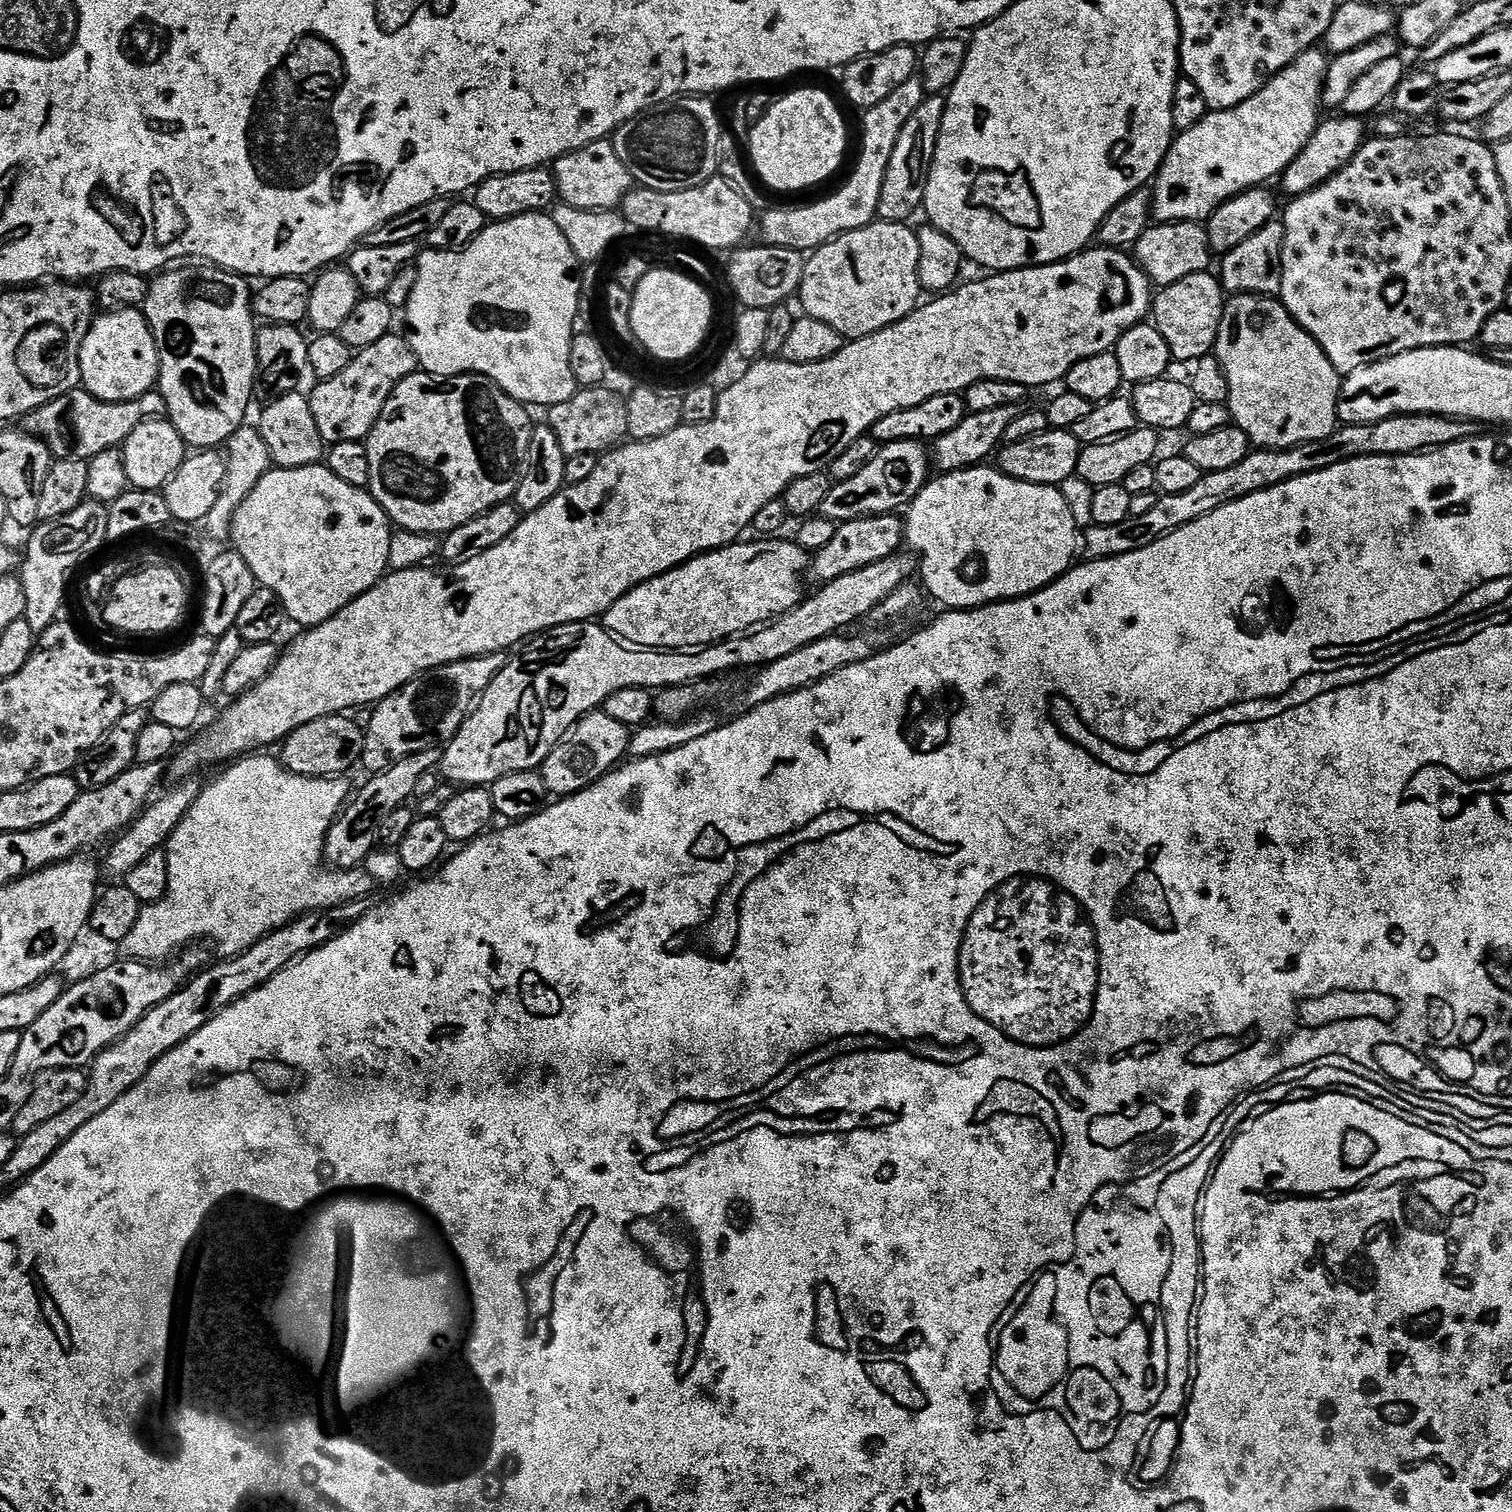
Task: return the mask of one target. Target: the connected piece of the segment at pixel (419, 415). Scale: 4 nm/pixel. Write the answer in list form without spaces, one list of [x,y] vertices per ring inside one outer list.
[[[418,370],[413,376],[407,376],[393,390],[378,422],[366,437],[370,454],[370,482],[367,491],[372,493],[373,498],[382,506],[389,521],[397,529],[418,534],[430,534],[437,538],[443,537],[445,534],[453,532],[458,526],[470,522],[470,518],[478,518],[478,514],[482,514],[499,504],[509,503],[515,497],[516,487],[520,484],[520,478],[526,471],[534,443],[534,420],[528,417],[528,412],[529,409],[519,400],[507,396],[496,383],[487,380],[484,376],[471,374],[466,376],[433,376],[430,372]]]

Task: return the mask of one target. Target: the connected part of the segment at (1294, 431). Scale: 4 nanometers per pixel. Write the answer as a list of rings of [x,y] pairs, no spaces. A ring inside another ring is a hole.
[[[1233,295],[1224,306],[1214,355],[1226,374],[1227,405],[1232,424],[1241,428],[1257,449],[1293,448],[1306,442],[1318,442],[1336,431],[1342,373],[1332,365],[1330,358],[1326,358],[1316,339],[1284,309],[1279,299]]]

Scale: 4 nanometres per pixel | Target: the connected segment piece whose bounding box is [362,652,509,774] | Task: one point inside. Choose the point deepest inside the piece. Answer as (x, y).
(427, 713)

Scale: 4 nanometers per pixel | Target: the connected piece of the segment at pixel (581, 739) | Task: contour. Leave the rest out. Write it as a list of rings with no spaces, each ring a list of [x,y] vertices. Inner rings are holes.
[[[602,710],[585,714],[557,742],[554,750],[550,750],[550,754],[538,769],[542,782],[546,782],[549,797],[573,796],[601,780],[605,774],[611,772],[628,756],[629,739],[629,728],[622,726],[622,722],[617,722],[615,718],[610,718],[610,714]]]

